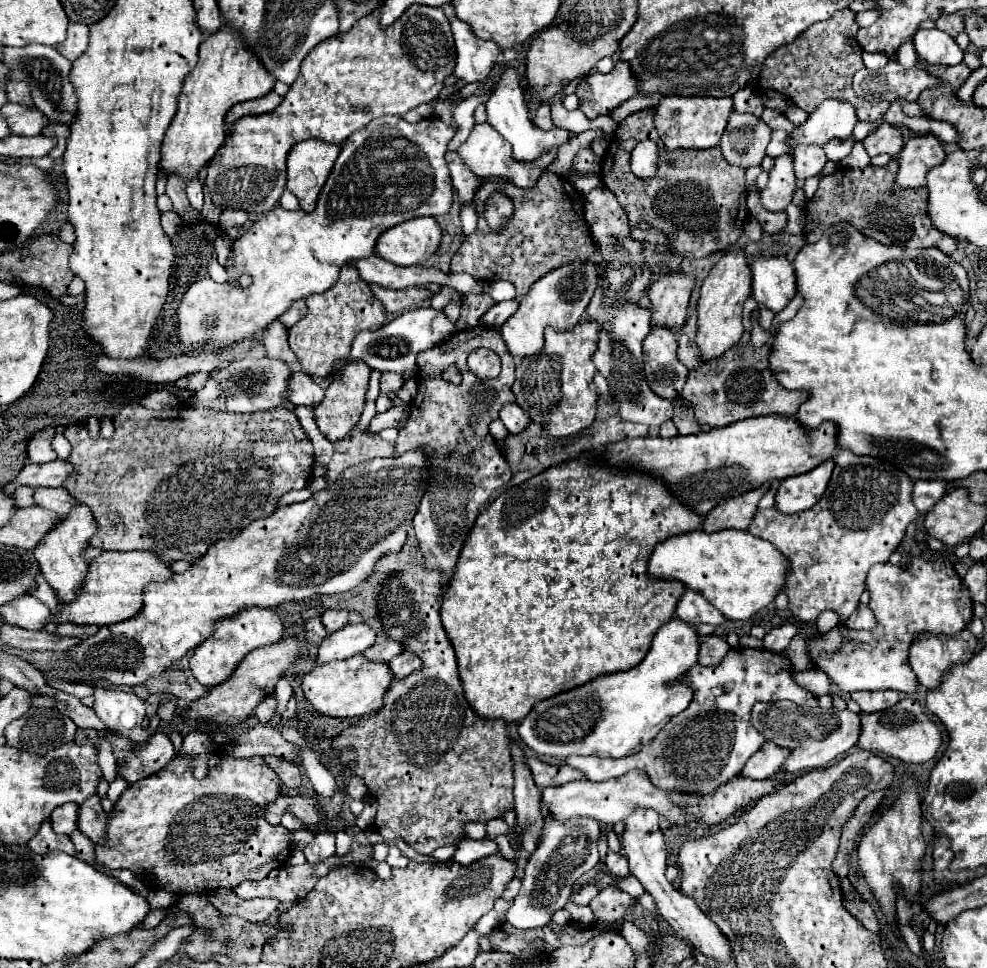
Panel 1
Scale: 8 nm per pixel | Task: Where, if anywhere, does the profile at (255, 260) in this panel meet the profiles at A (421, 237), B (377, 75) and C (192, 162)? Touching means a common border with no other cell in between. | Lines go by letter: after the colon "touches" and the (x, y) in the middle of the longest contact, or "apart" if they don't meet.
A: touches (400, 223)
B: touches (369, 122)
C: apart

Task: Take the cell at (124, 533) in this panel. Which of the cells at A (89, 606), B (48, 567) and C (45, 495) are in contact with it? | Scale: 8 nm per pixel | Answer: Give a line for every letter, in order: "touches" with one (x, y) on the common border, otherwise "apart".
A: touches (140, 549)
B: touches (93, 517)
C: touches (70, 493)

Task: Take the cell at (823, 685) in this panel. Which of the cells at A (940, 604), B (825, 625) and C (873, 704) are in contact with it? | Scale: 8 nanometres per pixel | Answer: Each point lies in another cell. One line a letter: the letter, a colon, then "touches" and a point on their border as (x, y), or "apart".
A: touches (826, 674)
B: apart
C: apart

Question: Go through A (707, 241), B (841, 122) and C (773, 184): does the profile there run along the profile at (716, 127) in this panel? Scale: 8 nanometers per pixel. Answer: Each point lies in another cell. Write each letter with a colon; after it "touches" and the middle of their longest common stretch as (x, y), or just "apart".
A: touches (693, 148)
B: apart
C: apart

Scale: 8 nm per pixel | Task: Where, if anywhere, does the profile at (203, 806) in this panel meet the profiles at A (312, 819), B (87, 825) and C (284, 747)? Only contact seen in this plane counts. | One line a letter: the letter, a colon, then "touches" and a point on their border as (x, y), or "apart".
A: touches (266, 809)
B: touches (106, 833)
C: touches (241, 757)

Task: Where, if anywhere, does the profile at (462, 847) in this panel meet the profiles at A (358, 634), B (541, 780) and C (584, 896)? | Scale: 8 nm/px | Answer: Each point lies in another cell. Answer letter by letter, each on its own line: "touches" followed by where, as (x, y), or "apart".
A: apart
B: apart
C: apart

